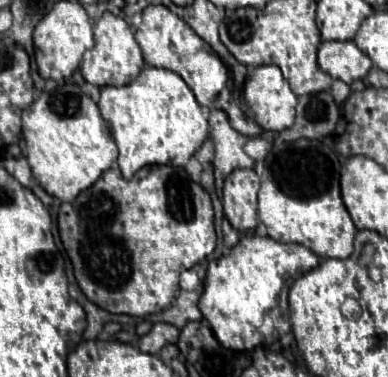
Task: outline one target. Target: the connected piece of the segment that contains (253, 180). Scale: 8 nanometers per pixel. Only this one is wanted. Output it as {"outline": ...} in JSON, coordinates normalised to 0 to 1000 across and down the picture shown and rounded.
{"outline":[[[598,451],[577,483],[572,504],[572,541],[577,568],[593,584],[598,605],[613,615],[655,610],[665,594],[665,520],[670,504],[670,472],[660,456],[644,451]]]}

